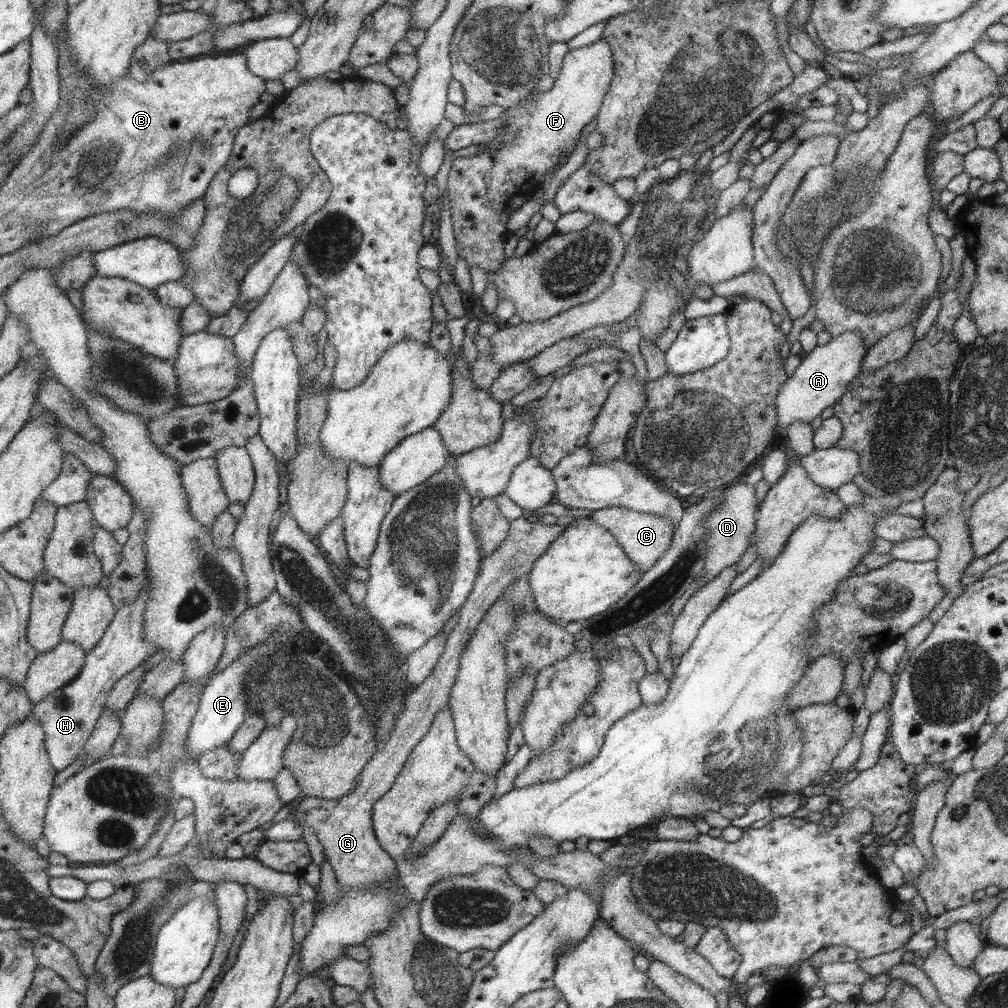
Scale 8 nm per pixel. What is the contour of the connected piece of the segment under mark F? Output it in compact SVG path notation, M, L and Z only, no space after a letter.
M594 38L593 43L577 49L571 49L562 60L561 70L553 81L551 89L545 92L529 92L515 106L503 111L501 127L493 140L483 143L483 151L469 157L456 157L452 160L447 175L446 194L449 199L449 212L458 257L468 267L478 267L488 274L500 269L504 260L503 244L510 232L504 228L509 216L530 198L539 180L545 172L553 170L561 156L571 154L577 146L581 130L596 117L611 79L615 75L611 46L603 40Z

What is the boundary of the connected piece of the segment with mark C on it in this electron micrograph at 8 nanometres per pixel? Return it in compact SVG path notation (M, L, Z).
M609 506L594 510L591 513L591 520L597 526L607 530L608 534L619 544L621 550L625 552L625 556L631 560L631 564L641 573L651 568L659 555L667 550L675 530L675 526L671 524L671 520L667 516L655 516L655 514L627 510L623 506Z

